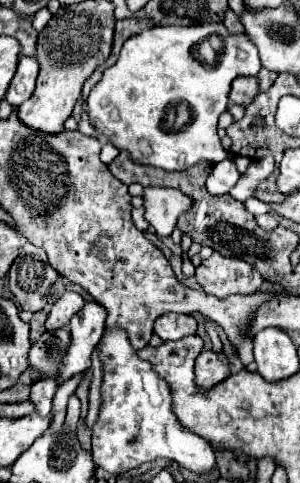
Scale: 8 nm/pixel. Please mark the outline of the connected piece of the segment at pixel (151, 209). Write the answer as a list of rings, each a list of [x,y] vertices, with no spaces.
[[[145,186],[143,188],[143,206],[145,220],[153,226],[157,236],[171,236],[177,218],[191,208],[191,198],[177,188]]]

